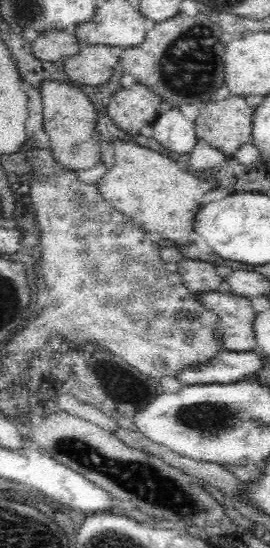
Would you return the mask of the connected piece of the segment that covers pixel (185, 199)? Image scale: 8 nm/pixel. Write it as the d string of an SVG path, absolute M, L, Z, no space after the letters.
M114 140L112 148L114 166L106 169L96 184L100 197L144 230L158 233L160 238L172 240L176 246L190 244L188 236L194 231L195 214L201 207L201 198L218 187L217 178L201 179L198 173L186 169L177 157L136 143Z

